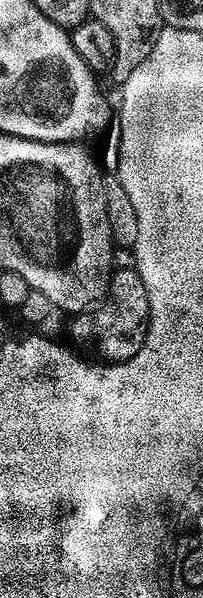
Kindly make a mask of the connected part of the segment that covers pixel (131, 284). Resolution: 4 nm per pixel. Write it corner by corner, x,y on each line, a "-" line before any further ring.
134,269
116,270
103,302
70,320
70,342
81,349
99,351
99,355
107,355
107,359
123,359
123,355
142,349
150,317
149,293
145,289
143,276

